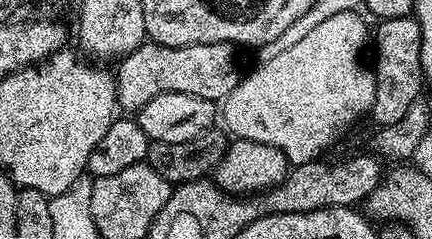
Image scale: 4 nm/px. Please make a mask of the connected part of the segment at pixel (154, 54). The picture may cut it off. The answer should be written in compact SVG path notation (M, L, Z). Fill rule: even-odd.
M147 41L117 63L119 107L126 112L137 112L144 108L144 104L148 104L148 100L168 92L200 96L217 103L226 98L238 83L240 69L234 53L235 47L229 42L207 46L159 46L157 42Z

